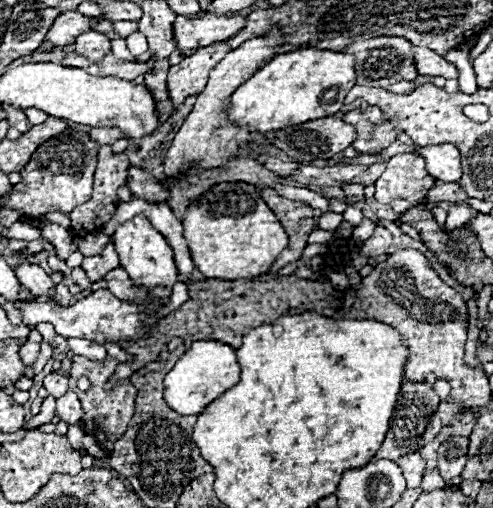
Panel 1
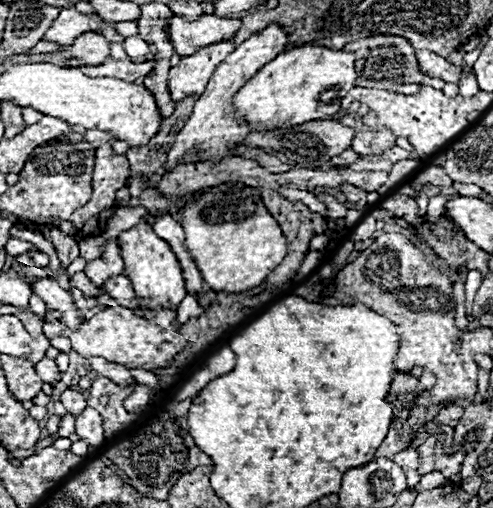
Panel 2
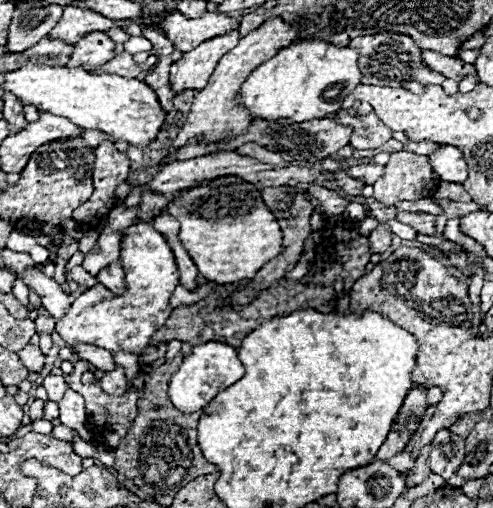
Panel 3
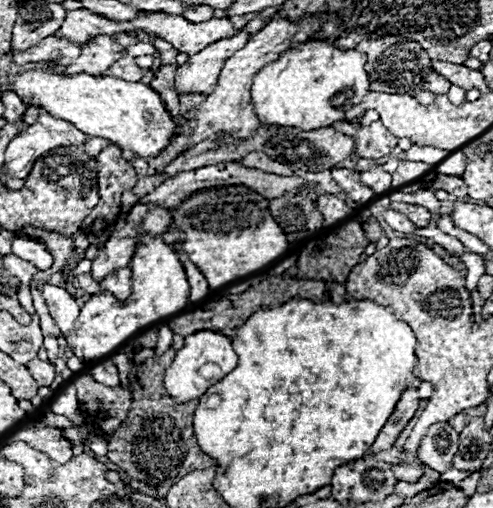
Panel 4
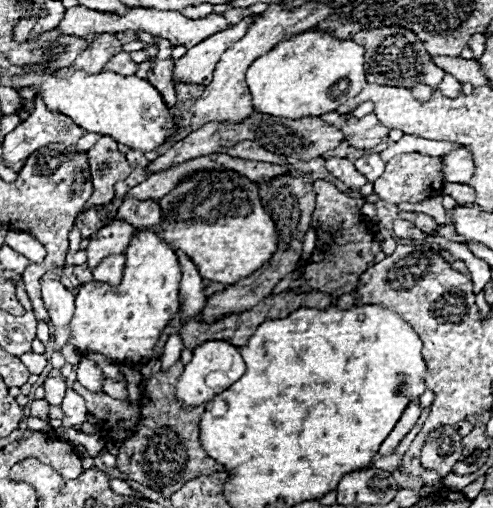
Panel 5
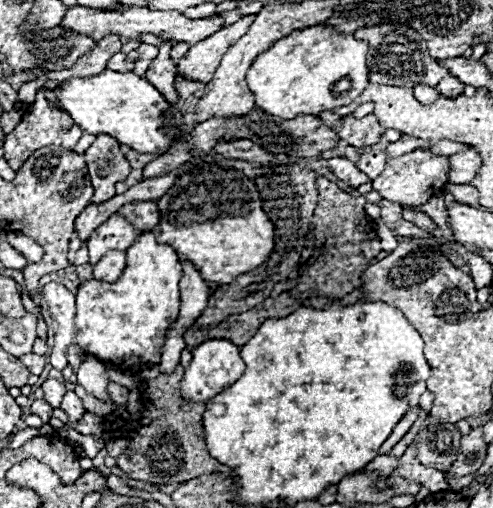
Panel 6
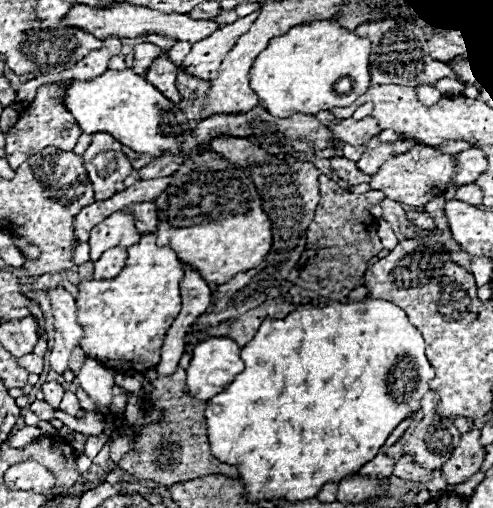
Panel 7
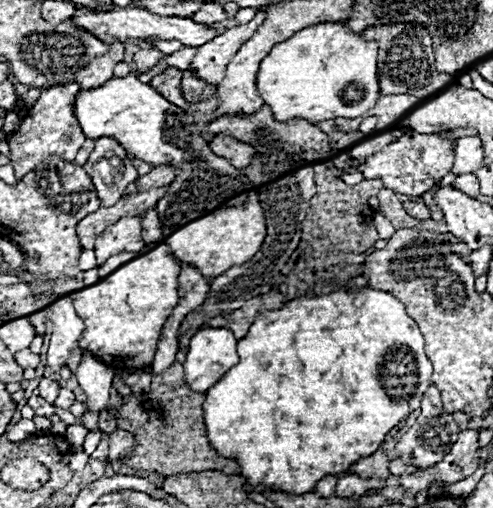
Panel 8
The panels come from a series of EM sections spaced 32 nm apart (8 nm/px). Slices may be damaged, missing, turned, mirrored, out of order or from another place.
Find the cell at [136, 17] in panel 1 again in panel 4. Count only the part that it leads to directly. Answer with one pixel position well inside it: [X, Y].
[108, 8]

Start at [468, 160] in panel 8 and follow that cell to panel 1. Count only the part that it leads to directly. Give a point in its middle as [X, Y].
[442, 161]

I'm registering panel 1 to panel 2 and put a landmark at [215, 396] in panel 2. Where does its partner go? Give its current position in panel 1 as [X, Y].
[222, 407]

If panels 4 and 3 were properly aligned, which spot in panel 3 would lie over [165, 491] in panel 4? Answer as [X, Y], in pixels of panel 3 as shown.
[170, 497]

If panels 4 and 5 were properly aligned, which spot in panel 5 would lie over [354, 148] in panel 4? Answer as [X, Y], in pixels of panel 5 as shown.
[347, 138]

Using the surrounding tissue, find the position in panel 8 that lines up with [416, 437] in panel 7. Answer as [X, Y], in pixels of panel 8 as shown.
[414, 434]

